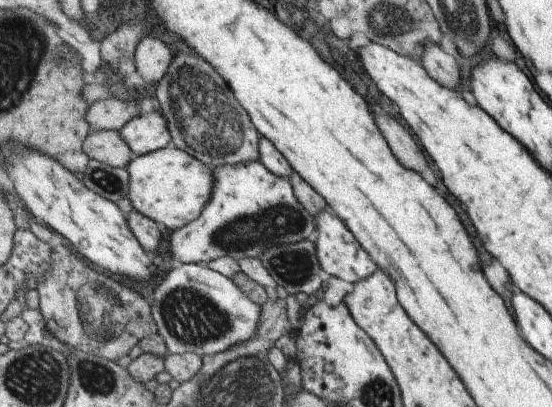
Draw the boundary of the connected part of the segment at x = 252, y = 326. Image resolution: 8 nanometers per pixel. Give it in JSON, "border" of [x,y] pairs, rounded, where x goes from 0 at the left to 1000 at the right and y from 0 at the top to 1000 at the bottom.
{"border":[[[355,646],[301,663],[279,710],[275,759],[286,816],[299,830],[306,870],[351,865],[366,877],[389,875],[466,826],[475,752],[447,732],[447,722],[413,678]]]}

